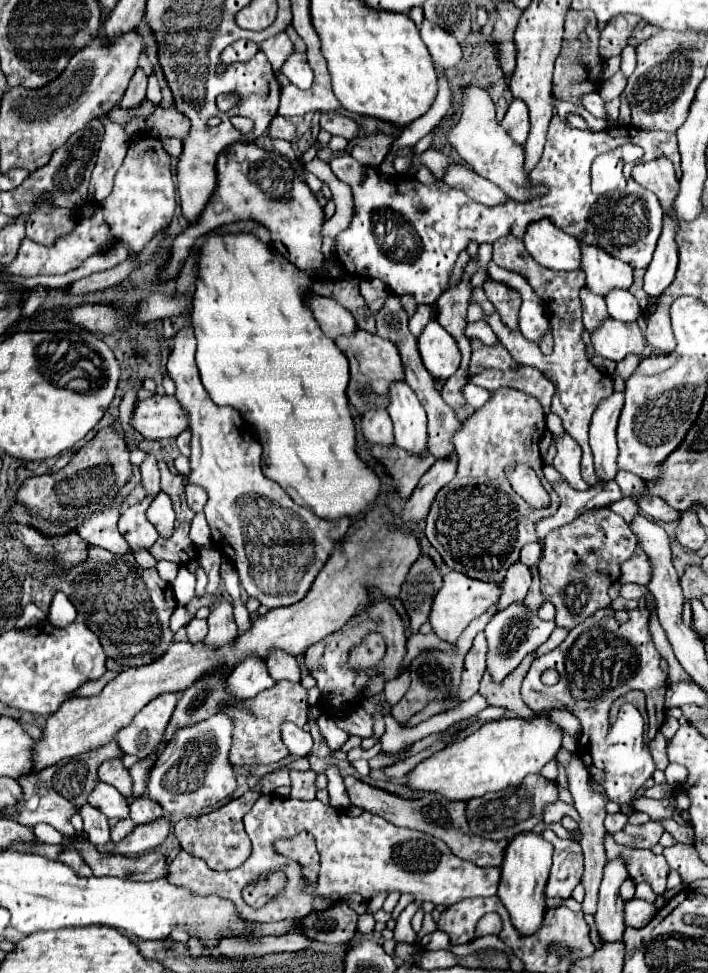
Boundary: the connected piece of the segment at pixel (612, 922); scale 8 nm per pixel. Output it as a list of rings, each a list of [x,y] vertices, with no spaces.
[[[621,858],[607,862],[595,912],[595,926],[603,942],[623,940],[625,918],[623,918],[623,898],[619,896],[619,886],[627,876],[629,874]]]

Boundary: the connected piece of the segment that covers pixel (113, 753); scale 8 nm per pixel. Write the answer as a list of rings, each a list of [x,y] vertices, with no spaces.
[[[109,742],[97,750],[91,750],[87,754],[81,756],[73,756],[73,758],[65,758],[45,770],[27,774],[21,778],[21,788],[23,788],[23,800],[19,804],[19,820],[23,826],[35,826],[39,822],[51,824],[53,828],[57,828],[61,834],[71,834],[73,838],[73,826],[69,822],[69,818],[75,814],[73,812],[73,804],[71,800],[87,800],[87,794],[97,786],[99,778],[97,778],[97,768],[109,760],[109,758],[119,758],[121,750],[117,746],[117,742]]]

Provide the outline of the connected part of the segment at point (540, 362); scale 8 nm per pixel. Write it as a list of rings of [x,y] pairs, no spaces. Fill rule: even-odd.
[[[509,234],[505,238],[499,238],[493,244],[493,254],[495,254],[495,264],[497,266],[519,272],[521,276],[525,276],[529,286],[535,290],[535,294],[541,296],[549,304],[549,314],[551,314],[551,324],[553,324],[553,338],[555,338],[553,354],[541,356],[541,352],[537,352],[537,346],[533,346],[533,342],[523,338],[521,332],[509,330],[507,326],[503,326],[503,322],[501,322],[501,318],[497,314],[489,316],[487,322],[493,328],[493,332],[499,336],[501,344],[509,350],[509,354],[517,362],[539,368],[553,382],[555,396],[553,396],[551,412],[555,412],[563,420],[563,426],[565,426],[567,434],[583,448],[581,476],[585,478],[585,482],[589,482],[589,486],[595,486],[599,482],[597,482],[597,474],[593,470],[593,456],[591,456],[591,450],[589,450],[589,422],[591,422],[591,414],[593,414],[595,406],[599,404],[599,400],[613,392],[613,380],[611,380],[609,374],[599,372],[585,356],[585,344],[581,340],[583,322],[581,322],[581,300],[579,300],[579,288],[585,284],[585,272],[583,270],[553,272],[553,270],[537,264],[529,256],[529,252],[525,250],[523,240],[513,238],[513,234]]]

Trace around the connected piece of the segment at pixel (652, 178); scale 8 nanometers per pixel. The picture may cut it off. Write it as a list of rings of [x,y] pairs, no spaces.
[[[657,158],[651,162],[641,162],[633,168],[633,178],[653,194],[657,194],[663,210],[667,212],[673,204],[673,198],[677,196],[679,182],[675,178],[673,162],[667,158]]]

